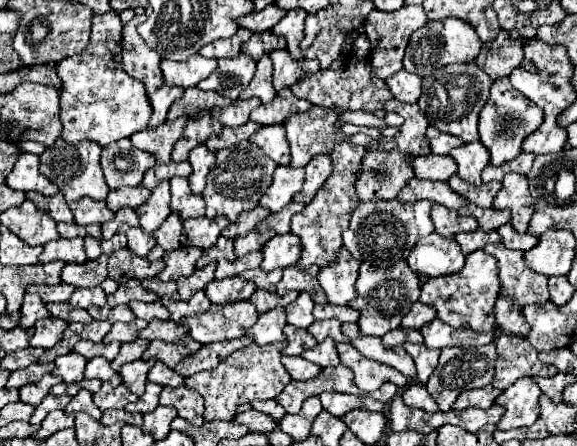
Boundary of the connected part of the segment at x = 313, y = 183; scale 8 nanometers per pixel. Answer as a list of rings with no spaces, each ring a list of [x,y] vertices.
[[[320,155],[320,157],[312,157],[312,161],[306,165],[306,181],[300,193],[294,195],[294,201],[302,201],[302,203],[310,203],[312,197],[316,195],[316,191],[322,187],[322,183],[330,177],[332,173],[332,163],[330,163],[330,155]]]

